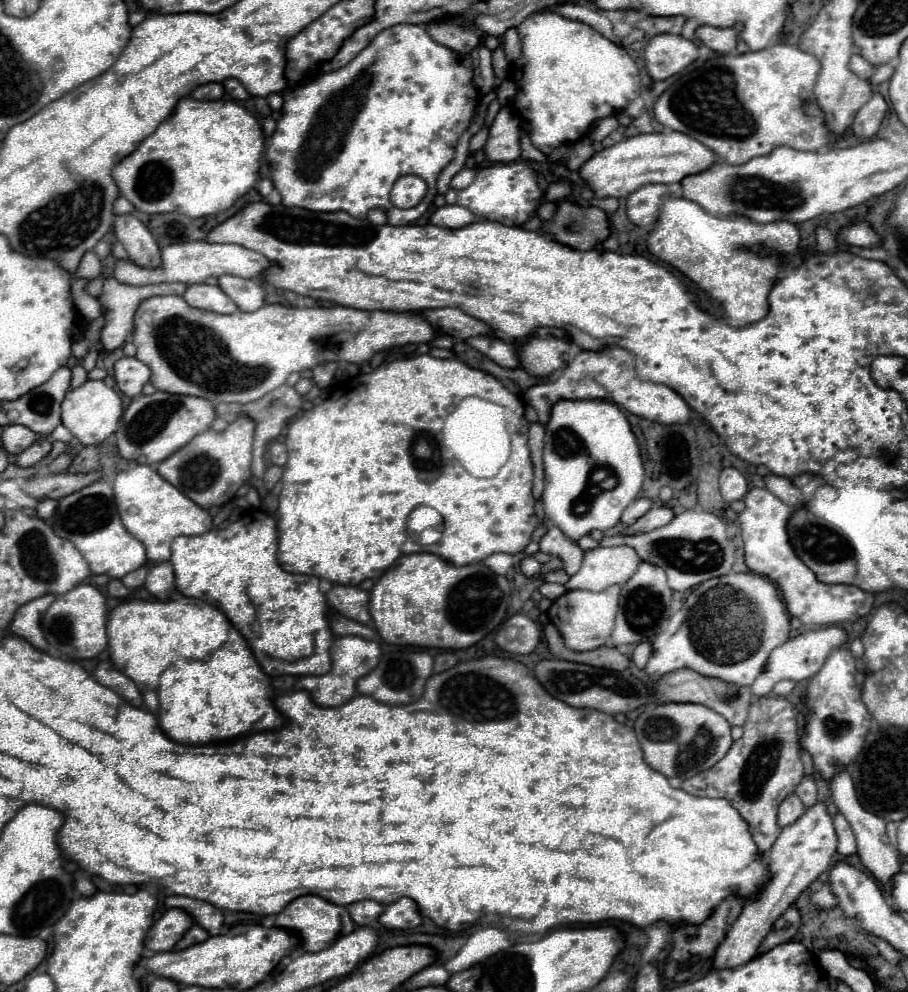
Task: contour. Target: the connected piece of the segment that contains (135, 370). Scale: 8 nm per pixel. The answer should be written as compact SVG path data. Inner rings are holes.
M120 358L114 364L116 386L128 398L134 398L134 396L142 394L142 388L148 384L150 374L152 374L150 368L136 358Z

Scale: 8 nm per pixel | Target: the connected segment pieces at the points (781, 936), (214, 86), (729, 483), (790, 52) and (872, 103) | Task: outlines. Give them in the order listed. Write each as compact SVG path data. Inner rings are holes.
M790 906L790 908L774 922L770 934L764 938L764 942L762 942L762 946L760 946L760 952L766 952L766 950L770 950L770 948L774 948L774 946L778 946L778 944L782 944L782 942L792 940L792 938L796 936L798 928L800 928L800 912L798 912L796 906Z
M210 82L210 84L202 84L202 86L194 88L192 96L196 100L218 100L224 96L224 88L218 82Z
M724 468L720 472L720 492L726 502L742 500L748 492L748 482L736 468Z
M774 44L770 48L764 48L764 50L756 50L756 52L746 52L746 54L738 54L738 56L730 56L730 54L720 54L720 56L714 56L714 58L708 58L708 60L696 60L694 64L690 64L686 70L682 70L674 84L664 90L664 94L656 100L654 104L654 118L668 126L670 130L676 130L676 132L682 132L682 134L688 134L692 138L696 138L698 142L702 142L704 146L708 146L712 152L716 152L718 160L722 162L728 162L728 164L744 164L748 160L752 160L754 156L766 156L770 154L774 148L778 146L788 146L788 148L794 148L794 150L820 150L820 148L826 148L828 146L828 128L824 126L824 114L822 110L816 106L816 100L814 100L814 84L816 84L816 78L818 78L818 72L820 72L820 62L802 52L800 48L796 46L790 46L790 44Z
M876 92L876 94L858 110L858 114L856 114L856 118L854 118L854 124L852 124L854 134L860 136L860 138L872 138L872 136L878 132L884 116L886 116L886 112L888 112L888 104L886 104L884 96Z

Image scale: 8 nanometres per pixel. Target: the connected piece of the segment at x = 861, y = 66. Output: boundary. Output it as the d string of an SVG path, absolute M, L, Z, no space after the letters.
M854 54L854 56L850 58L850 68L852 68L852 72L858 74L860 78L870 78L872 72L874 72L874 66L868 64L860 54Z

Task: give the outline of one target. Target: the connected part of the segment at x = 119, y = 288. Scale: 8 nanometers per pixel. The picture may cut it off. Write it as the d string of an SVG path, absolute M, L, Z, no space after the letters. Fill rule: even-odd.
M106 278L102 294L98 296L100 308L104 312L104 326L100 328L100 342L104 352L114 352L116 348L124 346L124 342L132 336L134 332L134 312L138 310L138 304L142 300L148 300L150 296L166 296L166 294L178 294L182 296L186 290L186 284L146 284L146 286L128 286L120 284L116 278Z

